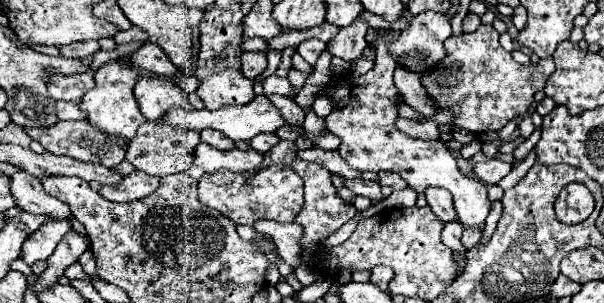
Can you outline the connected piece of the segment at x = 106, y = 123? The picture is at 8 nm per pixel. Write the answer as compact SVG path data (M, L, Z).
M123 60L109 62L95 72L95 88L85 92L85 96L81 98L81 110L87 114L87 122L103 134L123 138L125 150L127 150L127 142L137 134L137 128L145 122L145 116L141 116L141 110L133 96L135 82L137 82L137 72L127 62Z

